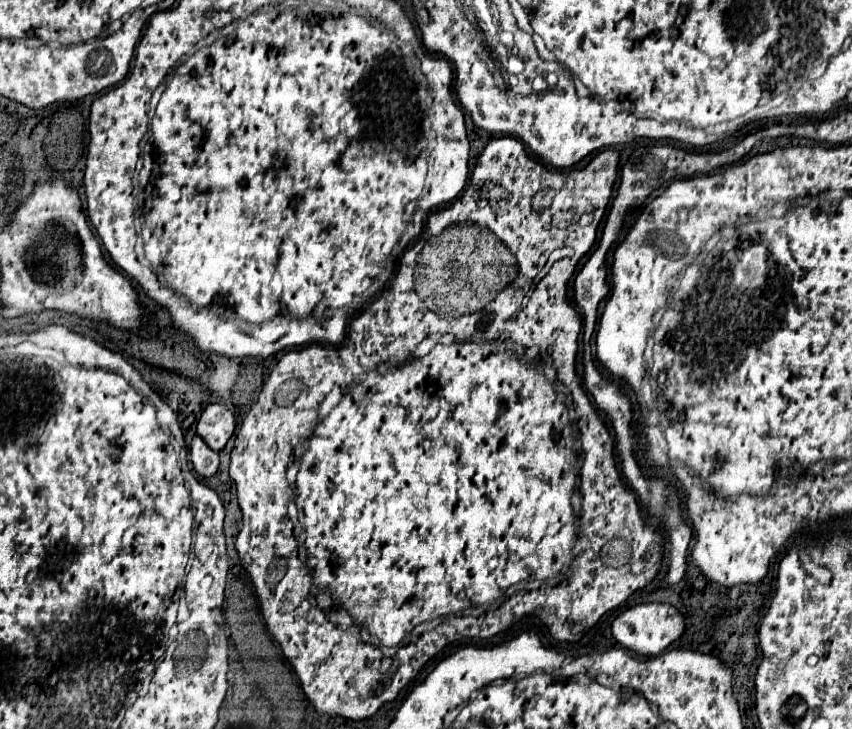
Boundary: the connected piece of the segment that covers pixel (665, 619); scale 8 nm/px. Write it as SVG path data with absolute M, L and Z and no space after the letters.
M663 602L637 604L621 612L611 624L611 632L619 644L627 646L629 650L635 650L639 654L649 654L649 656L661 654L671 642L675 642L683 634L683 628L685 628L683 616L671 604L663 604Z

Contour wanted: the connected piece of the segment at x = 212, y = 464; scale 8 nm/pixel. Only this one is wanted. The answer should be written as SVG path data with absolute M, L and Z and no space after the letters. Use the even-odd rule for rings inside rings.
M199 436L193 438L189 452L191 452L191 462L193 462L193 468L197 470L197 474L213 476L217 472L219 454L215 450L211 450Z

